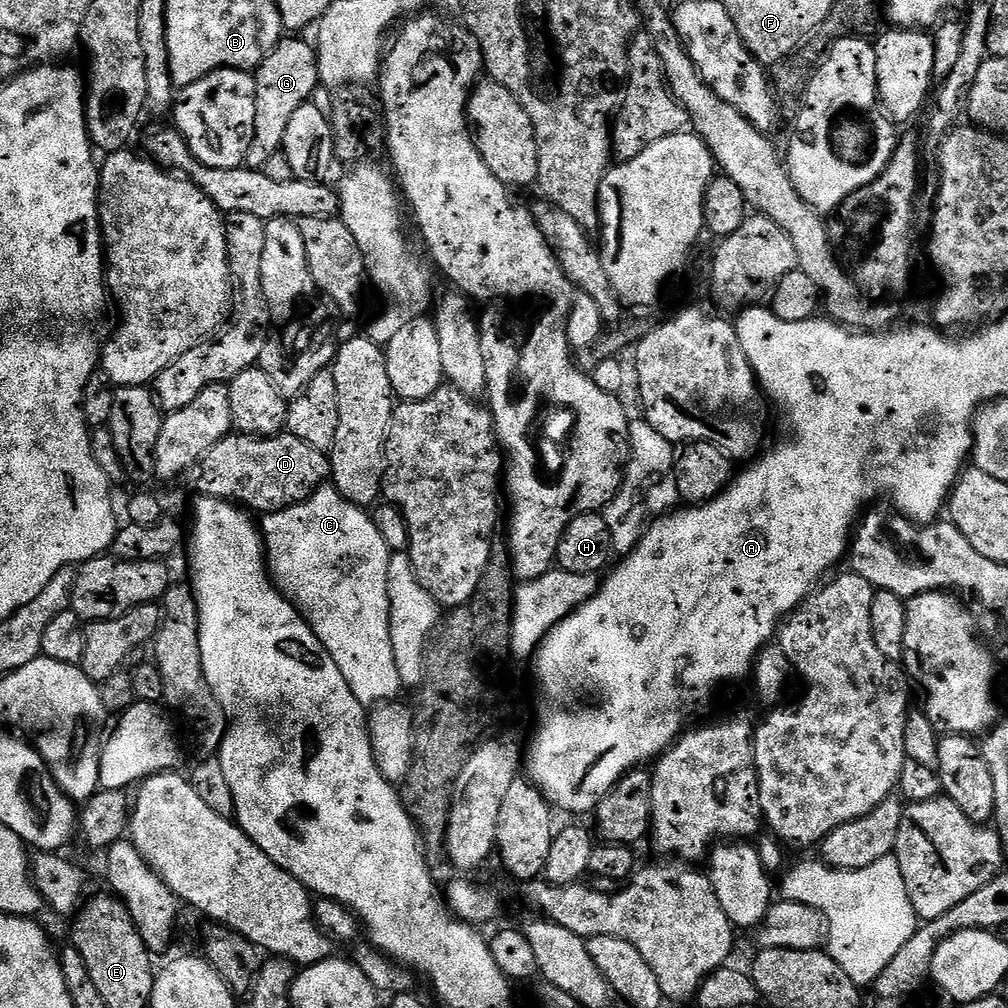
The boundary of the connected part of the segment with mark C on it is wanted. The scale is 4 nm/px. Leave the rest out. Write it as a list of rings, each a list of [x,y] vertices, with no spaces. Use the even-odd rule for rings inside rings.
[[[325,486],[319,488],[313,496],[290,506],[286,510],[269,512],[262,520],[262,535],[266,547],[266,559],[275,583],[294,601],[301,613],[306,614],[306,619],[312,626],[312,633],[320,639],[322,646],[334,658],[334,666],[342,670],[342,678],[346,678],[346,686],[350,686],[350,694],[358,698],[358,702],[365,706],[383,704],[385,700],[396,700],[399,692],[402,691],[400,675],[394,666],[394,646],[390,642],[390,562],[393,558],[392,549],[386,546],[386,538],[378,530],[375,519],[365,509],[357,504],[352,504],[335,486]]]

